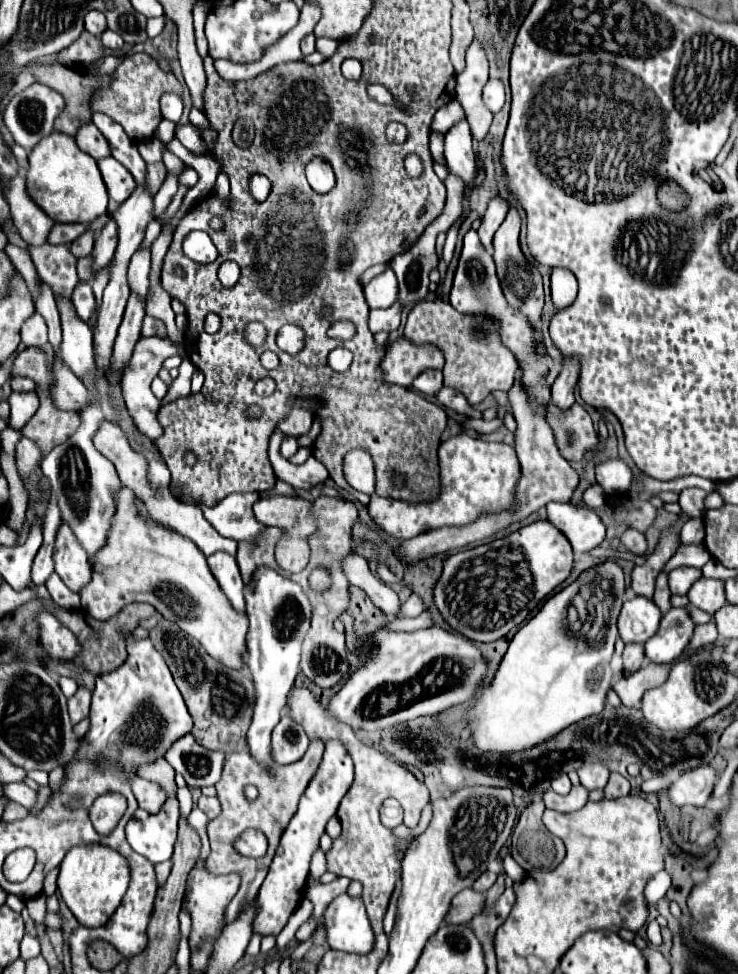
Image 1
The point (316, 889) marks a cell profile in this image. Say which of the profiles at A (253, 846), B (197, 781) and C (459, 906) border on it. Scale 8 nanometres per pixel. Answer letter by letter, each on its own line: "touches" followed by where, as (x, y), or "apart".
A: apart
B: apart
C: apart

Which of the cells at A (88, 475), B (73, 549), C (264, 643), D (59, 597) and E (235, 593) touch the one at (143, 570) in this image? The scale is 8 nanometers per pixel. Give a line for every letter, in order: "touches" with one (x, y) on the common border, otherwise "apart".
A: touches (111, 524)
B: touches (91, 576)
C: touches (245, 640)
D: touches (80, 600)
E: touches (221, 588)

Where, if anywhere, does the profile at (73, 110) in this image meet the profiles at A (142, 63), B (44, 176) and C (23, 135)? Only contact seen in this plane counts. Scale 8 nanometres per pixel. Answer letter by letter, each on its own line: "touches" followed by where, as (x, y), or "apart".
A: touches (92, 95)
B: touches (63, 133)
C: touches (63, 97)

